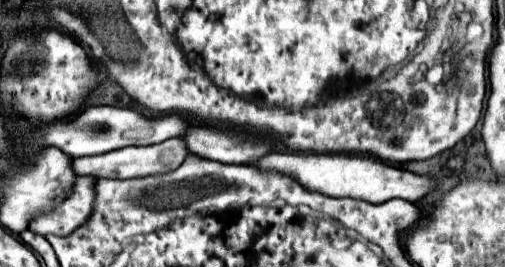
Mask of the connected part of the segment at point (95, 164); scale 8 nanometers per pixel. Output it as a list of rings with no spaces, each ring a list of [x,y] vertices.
[[[170,138],[160,144],[152,146],[130,146],[112,150],[108,154],[88,156],[88,158],[76,158],[74,160],[74,172],[78,176],[96,176],[96,178],[140,178],[140,176],[154,176],[154,174],[166,174],[176,170],[192,152],[188,152],[186,142],[182,138]]]

